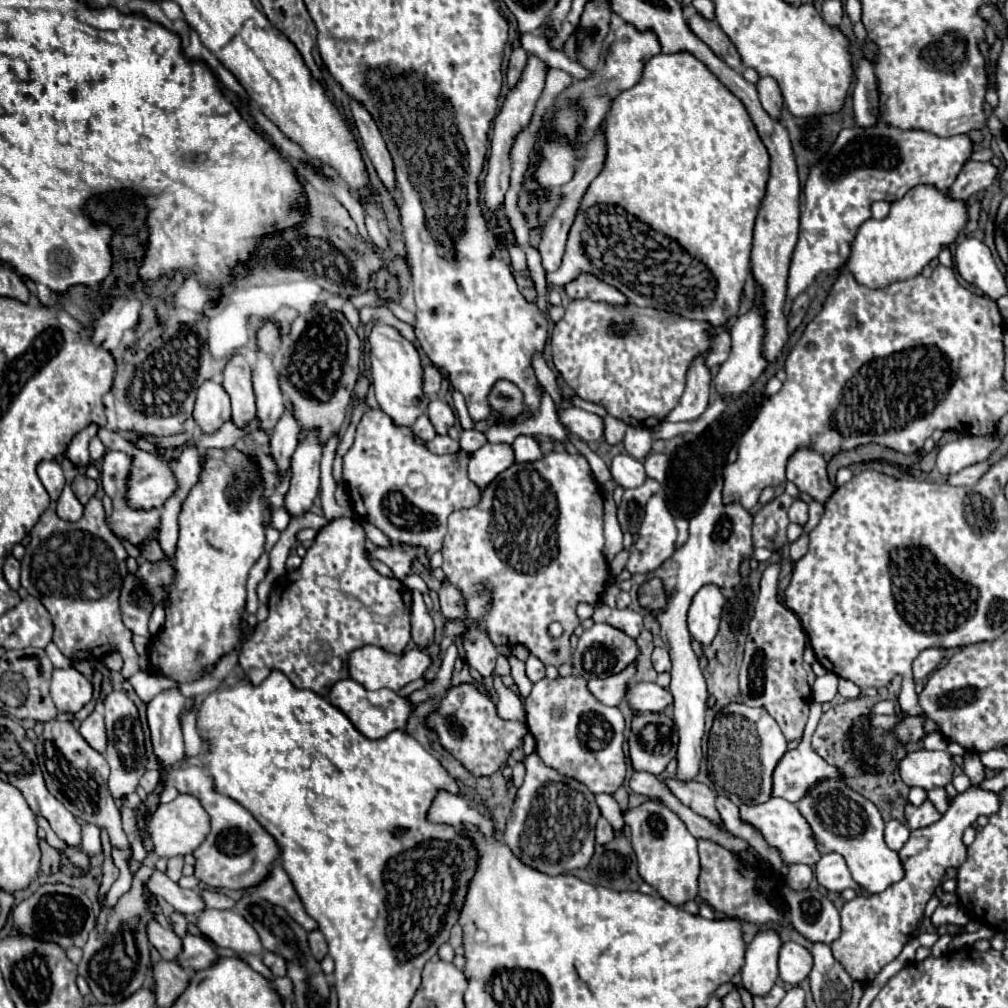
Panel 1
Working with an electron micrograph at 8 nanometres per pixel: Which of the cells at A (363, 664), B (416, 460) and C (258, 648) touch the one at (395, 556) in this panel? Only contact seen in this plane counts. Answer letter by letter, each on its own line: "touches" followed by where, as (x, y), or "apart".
A: apart
B: touches (421, 547)
C: touches (365, 555)

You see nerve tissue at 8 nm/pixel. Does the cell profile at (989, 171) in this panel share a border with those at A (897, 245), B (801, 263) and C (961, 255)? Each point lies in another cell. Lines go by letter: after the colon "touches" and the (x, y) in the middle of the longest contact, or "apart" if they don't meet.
A: touches (953, 198)
B: touches (956, 176)
C: apart

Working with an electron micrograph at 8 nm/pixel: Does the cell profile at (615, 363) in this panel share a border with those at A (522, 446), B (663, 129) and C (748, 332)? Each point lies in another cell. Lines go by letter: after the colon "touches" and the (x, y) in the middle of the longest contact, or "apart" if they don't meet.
A: apart
B: touches (677, 314)
C: touches (730, 348)

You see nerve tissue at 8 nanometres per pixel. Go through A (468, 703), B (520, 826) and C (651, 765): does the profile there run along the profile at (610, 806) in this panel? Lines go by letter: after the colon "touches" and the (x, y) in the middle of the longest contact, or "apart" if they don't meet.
A: apart
B: touches (597, 806)
C: apart

